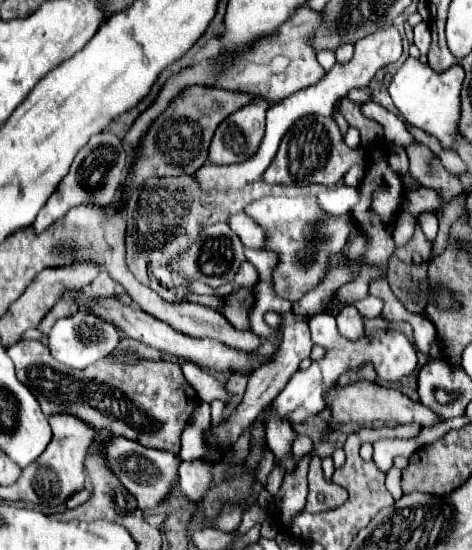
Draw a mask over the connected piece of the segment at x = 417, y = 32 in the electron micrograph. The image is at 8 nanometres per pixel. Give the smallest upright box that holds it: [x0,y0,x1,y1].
[413,21,432,55]

